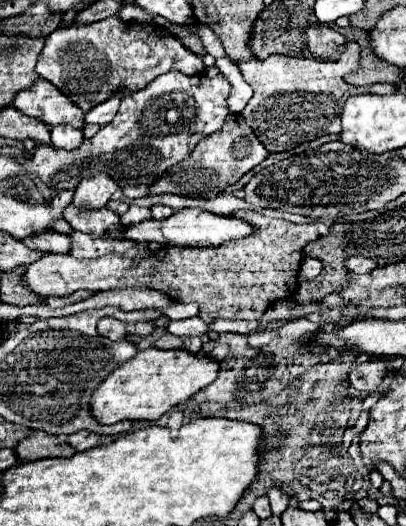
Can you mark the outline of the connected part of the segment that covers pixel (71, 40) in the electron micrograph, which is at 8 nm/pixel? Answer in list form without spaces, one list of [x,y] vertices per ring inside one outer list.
[[[119,16],[87,26],[69,26],[51,32],[37,60],[37,74],[55,84],[83,112],[109,100],[115,92],[133,94],[143,90],[159,74],[179,70],[183,74],[201,74],[203,58],[195,56],[163,26],[123,22]]]

